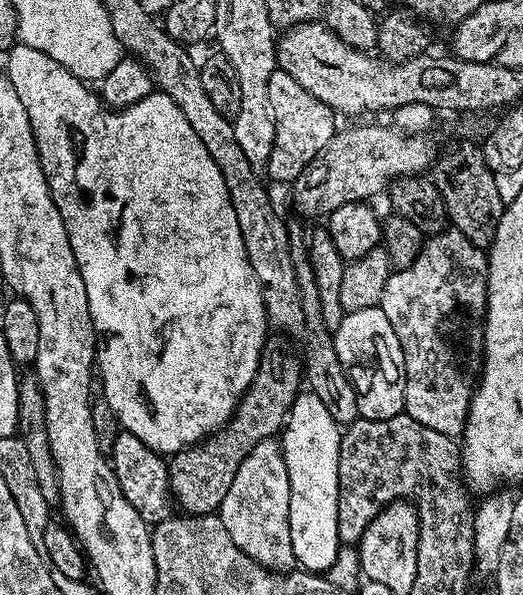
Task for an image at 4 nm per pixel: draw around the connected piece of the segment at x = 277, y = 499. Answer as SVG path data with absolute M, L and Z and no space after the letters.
M276 440L259 443L243 459L227 495L219 508L219 516L235 547L274 574L289 574L298 564L291 539L289 522L289 480L287 465Z

